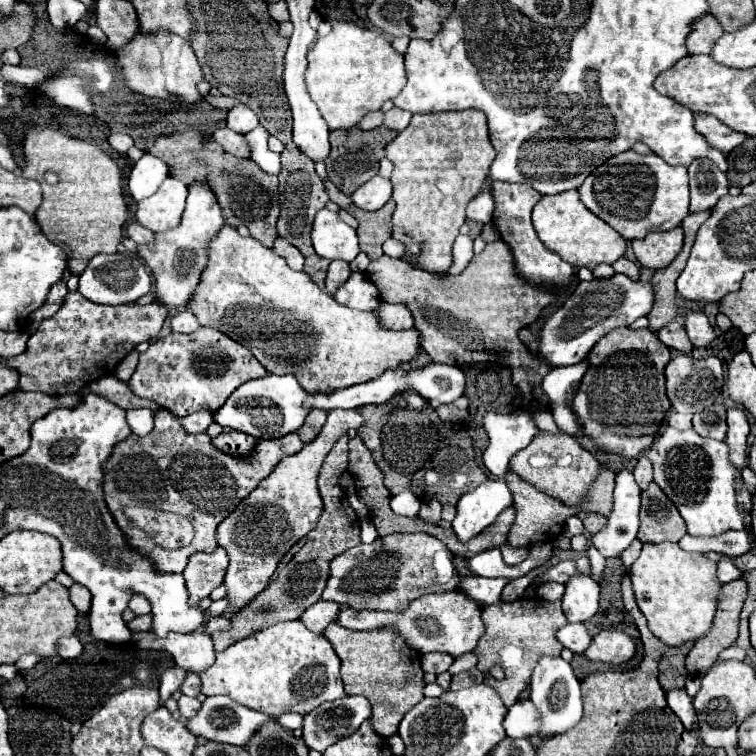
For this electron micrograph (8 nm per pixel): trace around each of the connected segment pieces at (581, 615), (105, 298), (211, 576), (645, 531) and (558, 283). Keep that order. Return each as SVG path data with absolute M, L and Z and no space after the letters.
M575 575L565 585L563 613L569 623L585 623L599 611L599 585L589 575Z
M131 253L95 255L93 259L89 259L83 275L79 277L81 295L101 305L129 305L129 303L135 303L149 289L151 289L151 275L143 267L143 263Z
M217 547L211 555L195 553L189 557L189 563L183 571L187 589L189 589L189 603L199 605L201 599L209 597L215 587L223 583L227 571L227 553L223 547Z
M649 483L641 493L641 527L637 539L641 543L679 541L685 533L685 521L673 501L655 483Z
M493 183L491 187L491 195L495 201L495 213L493 213L493 225L499 231L501 239L511 247L511 253L515 257L517 263L517 271L537 283L537 285L553 285L553 287L563 287L569 283L571 275L573 275L573 265L569 265L567 261L563 261L557 253L549 251L541 239L537 237L533 223L531 223L531 211L537 205L537 201L541 199L541 193L535 191L533 187L529 187L527 183Z

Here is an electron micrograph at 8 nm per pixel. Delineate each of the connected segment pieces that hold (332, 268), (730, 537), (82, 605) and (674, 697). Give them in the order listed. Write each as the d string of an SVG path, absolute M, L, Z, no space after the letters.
M333 261L329 265L329 271L327 271L327 291L333 293L337 291L337 287L341 283L345 283L345 279L351 275L351 269L349 269L349 263L345 261Z
M725 531L725 535L713 537L713 539L697 539L697 537L685 535L679 541L679 545L685 551L697 551L697 553L719 551L725 555L743 555L749 551L747 531Z
M75 583L75 585L69 589L69 593L71 593L71 603L75 605L75 609L77 609L79 613L87 613L89 607L91 607L91 593L89 593L89 589Z
M685 689L667 691L667 705L675 711L675 715L681 719L685 729L691 731L695 725L695 709L693 709L693 701L687 695L687 691Z

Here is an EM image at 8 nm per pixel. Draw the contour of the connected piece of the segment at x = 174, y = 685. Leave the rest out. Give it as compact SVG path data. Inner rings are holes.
M171 667L161 675L161 687L159 687L161 703L167 701L173 695L173 691L177 691L181 687L183 679L185 679L185 671L181 671L179 667Z

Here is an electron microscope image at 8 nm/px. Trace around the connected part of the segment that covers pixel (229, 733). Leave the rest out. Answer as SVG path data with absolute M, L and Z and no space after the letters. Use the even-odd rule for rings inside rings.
M219 695L207 697L199 713L188 721L186 728L196 737L209 741L245 745L265 721L269 721L267 715Z

